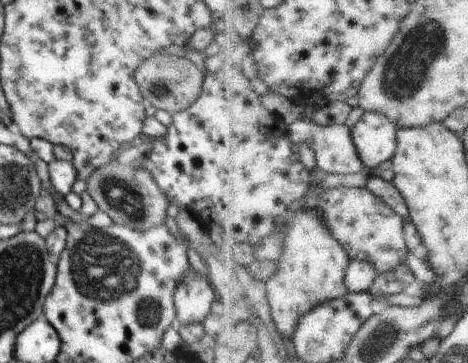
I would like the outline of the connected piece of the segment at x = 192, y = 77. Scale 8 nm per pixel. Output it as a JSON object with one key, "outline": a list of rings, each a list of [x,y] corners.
{"outline":[[[159,53],[146,59],[135,72],[134,80],[140,89],[142,98],[156,110],[164,110],[168,114],[186,110],[200,96],[205,70],[198,62],[184,57]]]}

